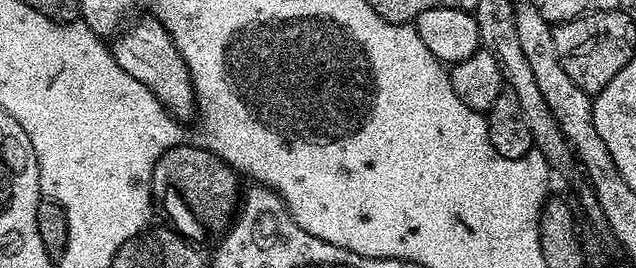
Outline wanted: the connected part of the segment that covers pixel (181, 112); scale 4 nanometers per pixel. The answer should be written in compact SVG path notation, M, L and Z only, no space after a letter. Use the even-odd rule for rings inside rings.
M155 19L147 20L140 21L137 25L129 24L111 42L111 55L122 67L122 71L126 71L131 77L147 85L148 90L164 105L166 112L177 121L187 123L198 113L196 92L192 86L188 64L185 63L184 56L178 51L174 39L168 33L167 25Z

